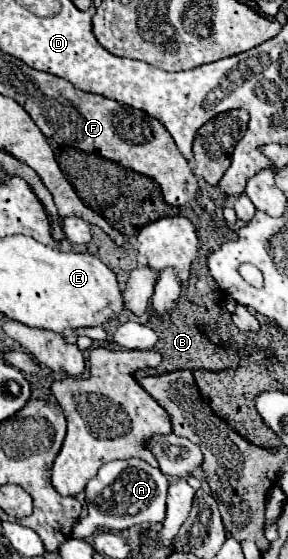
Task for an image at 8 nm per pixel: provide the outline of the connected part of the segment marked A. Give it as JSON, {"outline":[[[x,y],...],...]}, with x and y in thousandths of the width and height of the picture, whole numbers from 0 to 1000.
{"outline":[[[434,819],[372,826],[372,834],[351,834],[337,852],[309,859],[295,873],[295,902],[302,902],[302,927],[274,930],[253,945],[253,962],[302,962],[337,945],[392,945],[392,948],[434,948],[448,941],[476,937],[552,937],[573,927],[580,916],[580,877],[587,859],[580,852],[524,834],[517,826],[497,826],[490,819]]]}

